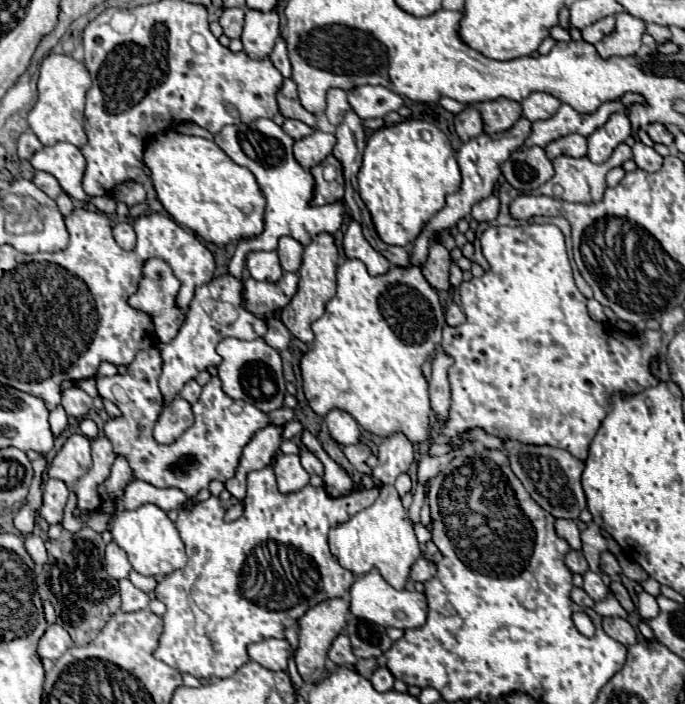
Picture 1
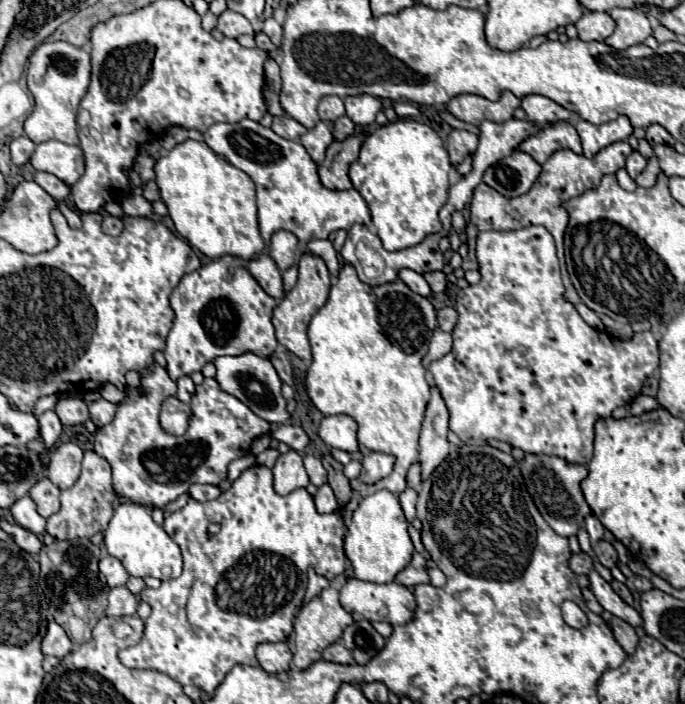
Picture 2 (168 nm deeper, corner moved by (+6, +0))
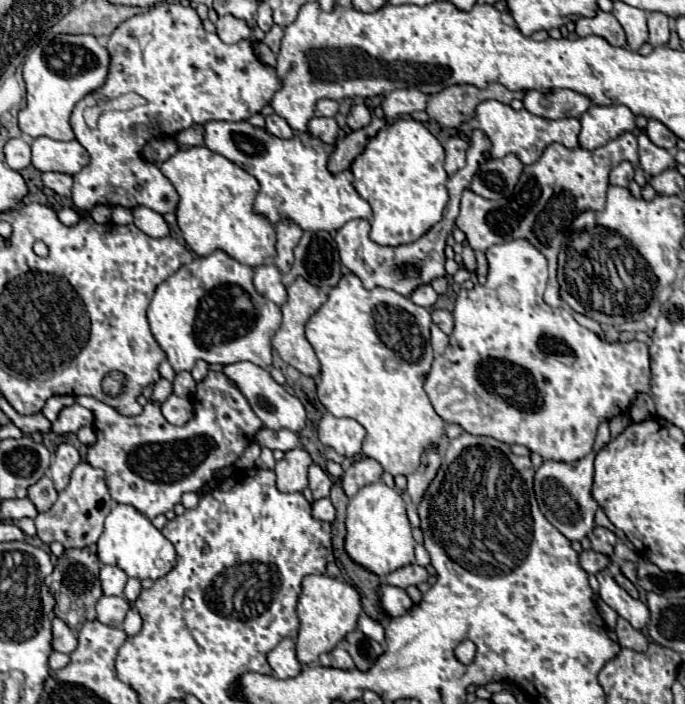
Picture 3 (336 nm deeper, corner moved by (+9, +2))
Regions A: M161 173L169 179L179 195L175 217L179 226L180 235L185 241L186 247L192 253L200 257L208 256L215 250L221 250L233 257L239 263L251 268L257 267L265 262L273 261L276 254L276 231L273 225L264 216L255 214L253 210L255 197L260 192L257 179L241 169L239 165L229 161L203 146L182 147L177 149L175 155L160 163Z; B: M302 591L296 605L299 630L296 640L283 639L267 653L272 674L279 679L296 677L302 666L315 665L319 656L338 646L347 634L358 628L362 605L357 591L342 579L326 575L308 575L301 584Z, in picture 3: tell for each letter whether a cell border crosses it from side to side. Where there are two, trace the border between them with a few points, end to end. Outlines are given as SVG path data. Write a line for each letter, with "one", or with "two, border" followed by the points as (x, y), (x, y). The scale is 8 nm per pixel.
A: one
B: two, border (295, 641), (295, 656), (302, 665)

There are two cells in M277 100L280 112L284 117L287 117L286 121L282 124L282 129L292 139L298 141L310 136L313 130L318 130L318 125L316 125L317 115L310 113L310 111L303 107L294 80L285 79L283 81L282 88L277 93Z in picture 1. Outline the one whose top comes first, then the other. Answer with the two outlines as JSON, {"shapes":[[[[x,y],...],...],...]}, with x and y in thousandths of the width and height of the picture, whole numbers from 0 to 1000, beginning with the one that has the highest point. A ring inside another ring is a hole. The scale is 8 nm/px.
{"shapes":[[[[416,112],[413,115],[412,125],[409,125],[407,132],[404,132],[404,142],[409,159],[415,166],[441,172],[441,175],[451,178],[454,183],[464,185],[464,178],[461,178],[463,163],[453,161],[453,158],[442,152],[429,114]]],[[[419,168],[412,176],[412,183],[415,183],[419,192],[423,192],[426,197],[435,200],[444,195],[450,195],[457,189],[457,183],[441,175],[441,172],[434,172],[432,169]]]]}

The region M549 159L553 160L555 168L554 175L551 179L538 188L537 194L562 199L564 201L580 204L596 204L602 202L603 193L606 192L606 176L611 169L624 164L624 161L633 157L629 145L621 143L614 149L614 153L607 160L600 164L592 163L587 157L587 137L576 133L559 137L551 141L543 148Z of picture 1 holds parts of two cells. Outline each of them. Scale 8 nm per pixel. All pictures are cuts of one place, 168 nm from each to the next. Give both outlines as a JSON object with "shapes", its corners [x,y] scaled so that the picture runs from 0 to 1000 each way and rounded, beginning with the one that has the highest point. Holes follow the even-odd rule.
{"shapes":[[[[836,189],[804,200],[793,212],[804,227],[810,227],[816,220],[839,224],[854,223],[857,222],[857,195]]],[[[907,203],[896,212],[896,217],[886,227],[876,233],[864,232],[857,222],[839,224],[828,220],[816,220],[807,227],[807,237],[810,239],[809,249],[804,254],[785,267],[784,276],[807,280],[810,283],[820,283],[823,286],[847,288],[847,290],[870,290],[879,287],[880,274],[885,273],[885,250],[892,240],[911,233],[911,229],[920,227],[924,223],[918,206]]]]}

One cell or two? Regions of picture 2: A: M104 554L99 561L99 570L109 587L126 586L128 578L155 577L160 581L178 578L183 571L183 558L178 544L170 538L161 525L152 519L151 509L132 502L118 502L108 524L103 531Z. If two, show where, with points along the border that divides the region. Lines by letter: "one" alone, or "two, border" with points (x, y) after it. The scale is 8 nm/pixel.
A: two, border (104, 553), (106, 552), (113, 556), (130, 576)

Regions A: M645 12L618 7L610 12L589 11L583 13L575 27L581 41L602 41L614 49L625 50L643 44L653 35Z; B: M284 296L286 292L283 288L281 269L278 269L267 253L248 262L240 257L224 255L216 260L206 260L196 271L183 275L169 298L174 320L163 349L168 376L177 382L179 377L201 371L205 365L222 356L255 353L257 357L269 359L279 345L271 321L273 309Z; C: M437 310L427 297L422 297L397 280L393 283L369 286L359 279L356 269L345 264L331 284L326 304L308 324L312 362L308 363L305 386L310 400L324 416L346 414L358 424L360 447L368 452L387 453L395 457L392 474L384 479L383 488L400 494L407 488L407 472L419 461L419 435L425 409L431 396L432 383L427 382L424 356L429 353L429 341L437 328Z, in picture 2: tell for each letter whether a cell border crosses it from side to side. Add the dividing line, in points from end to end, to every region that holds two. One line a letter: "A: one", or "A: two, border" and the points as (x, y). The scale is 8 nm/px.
A: two, border (609, 12), (609, 16), (615, 23), (615, 28), (605, 41)
B: two, border (247, 262), (247, 270), (251, 276), (267, 294), (277, 301)
C: one

